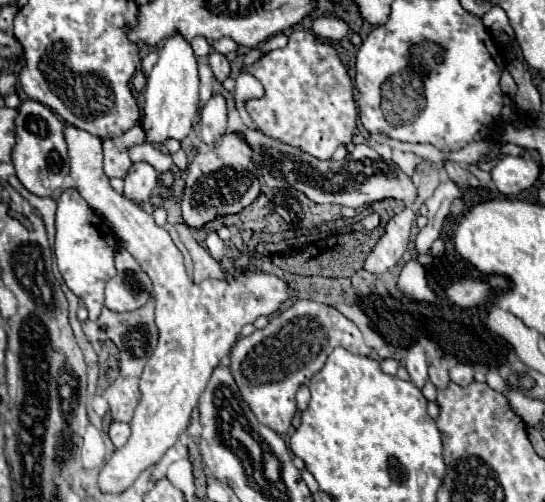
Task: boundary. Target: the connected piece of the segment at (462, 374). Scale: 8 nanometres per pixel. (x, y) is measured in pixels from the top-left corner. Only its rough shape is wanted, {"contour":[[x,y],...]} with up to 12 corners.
{"contour":[[457,363],[449,372],[453,383],[465,387],[474,380],[472,365]]}

